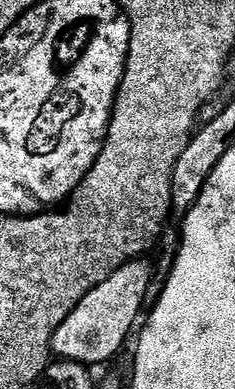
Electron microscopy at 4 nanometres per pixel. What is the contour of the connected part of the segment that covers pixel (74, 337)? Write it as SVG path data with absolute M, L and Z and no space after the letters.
M130 264L120 266L120 270L112 274L112 278L100 282L100 286L93 288L78 303L76 310L72 310L72 314L68 314L64 322L60 322L52 341L52 352L57 359L95 366L94 364L102 364L105 360L112 359L125 346L130 331L132 336L143 315L142 306L147 303L146 295L149 292L146 282L130 284L131 270Z

